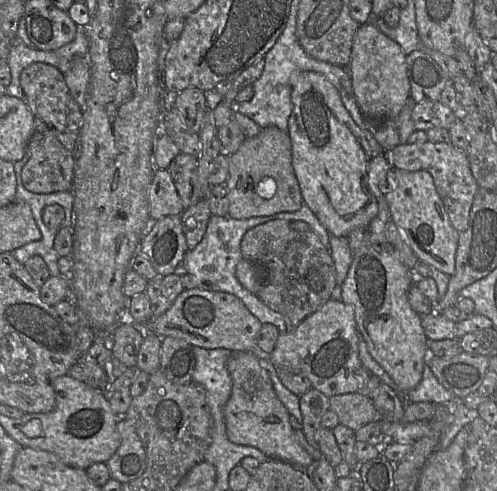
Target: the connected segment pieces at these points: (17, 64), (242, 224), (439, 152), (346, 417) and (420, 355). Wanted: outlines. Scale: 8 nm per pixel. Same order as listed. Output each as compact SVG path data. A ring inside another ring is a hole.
M13 39L12 48L6 62L11 71L11 82L5 87L6 94L25 100L20 84L22 70L35 62L50 64L58 68L59 58L56 51L42 51L34 47L28 47L18 39Z
M306 204L296 212L282 212L271 216L252 217L249 219L235 219L229 216L212 215L203 239L194 249L187 251L180 270L182 274L189 273L196 277L199 280L199 289L222 291L235 295L262 324L273 324L278 328L280 333L284 333L287 329L284 317L265 305L256 294L247 290L236 276L237 264L243 259L240 250L243 236L249 229L274 219L283 219L290 222L304 221L308 223L316 232L322 244L329 249L331 235Z
M427 141L401 144L391 150L386 150L385 156L396 169L409 172L424 170L429 172L453 227L458 232L462 232L468 227L471 207L480 187L472 174L465 152L451 143Z
M359 392L332 396L329 404L330 409L337 414L339 423L353 431L378 418L371 397Z
M362 244L354 251L341 285L342 301L353 307L357 328L368 352L396 383L404 399L405 393L420 383L430 355L421 316L408 301L408 291L413 283L412 271L397 257L379 245Z

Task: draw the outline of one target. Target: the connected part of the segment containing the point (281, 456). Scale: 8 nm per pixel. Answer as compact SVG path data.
M253 351L233 352L227 360L226 367L232 379L232 392L223 410L227 437L235 444L259 449L270 459L308 467L315 460L298 442L295 436L295 430L290 424L291 415L278 398L270 374L268 370L261 365L258 354L260 353Z

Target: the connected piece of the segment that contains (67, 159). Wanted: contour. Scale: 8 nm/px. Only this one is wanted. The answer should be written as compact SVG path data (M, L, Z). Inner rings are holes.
M51 130L35 131L27 151L30 158L22 169L21 177L28 191L50 194L71 190L76 159Z

